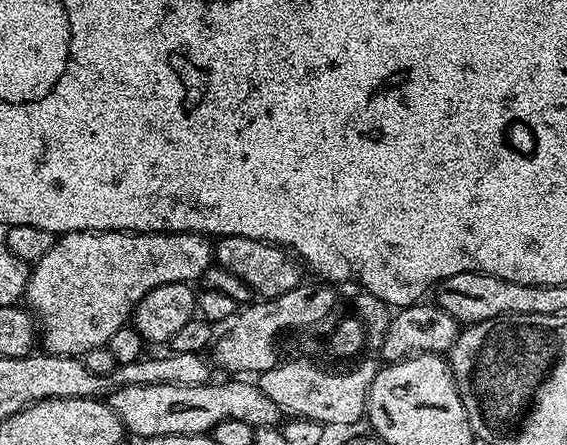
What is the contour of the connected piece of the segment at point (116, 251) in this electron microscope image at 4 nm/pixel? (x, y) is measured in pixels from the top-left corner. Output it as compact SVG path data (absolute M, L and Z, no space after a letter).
M109 231L106 233L66 233L57 236L53 240L50 251L42 255L31 266L32 274L28 280L28 286L24 292L27 308L30 310L37 326L38 337L43 348L49 353L59 357L79 357L83 358L86 351L94 351L94 347L107 345L109 339L123 325L129 324L130 318L135 313L138 303L147 293L154 291L154 287L162 287L166 283L189 283L199 282L200 276L204 274L214 264L214 245L205 234L202 233L134 233L131 231Z

